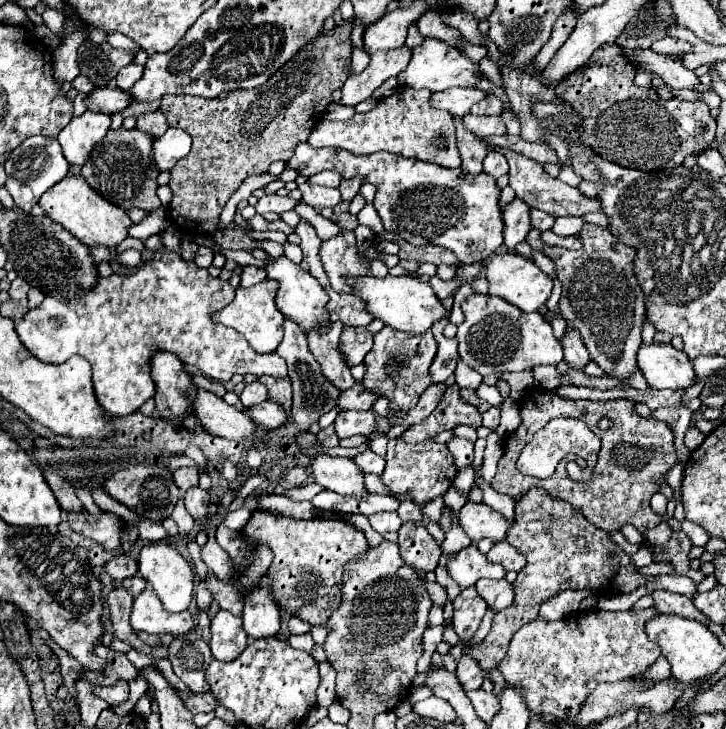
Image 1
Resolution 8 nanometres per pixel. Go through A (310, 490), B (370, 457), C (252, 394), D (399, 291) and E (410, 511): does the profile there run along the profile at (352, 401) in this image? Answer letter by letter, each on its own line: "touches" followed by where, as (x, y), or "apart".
A: apart
B: apart
C: apart
D: apart
E: apart

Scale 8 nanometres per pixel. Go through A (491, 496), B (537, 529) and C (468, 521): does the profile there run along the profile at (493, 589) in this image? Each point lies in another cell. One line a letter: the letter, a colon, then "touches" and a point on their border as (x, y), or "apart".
A: apart
B: touches (512, 601)
C: apart

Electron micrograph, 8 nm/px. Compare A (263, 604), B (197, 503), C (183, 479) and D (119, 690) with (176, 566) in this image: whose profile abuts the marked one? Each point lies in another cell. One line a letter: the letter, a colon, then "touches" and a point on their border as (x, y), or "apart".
A: apart
B: apart
C: apart
D: apart

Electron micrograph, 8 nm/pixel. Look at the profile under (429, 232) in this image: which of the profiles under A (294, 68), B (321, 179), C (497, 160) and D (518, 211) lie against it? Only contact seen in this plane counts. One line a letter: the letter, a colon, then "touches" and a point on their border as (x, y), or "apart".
A: touches (293, 150)
B: touches (327, 170)
C: touches (489, 174)
D: touches (503, 226)

